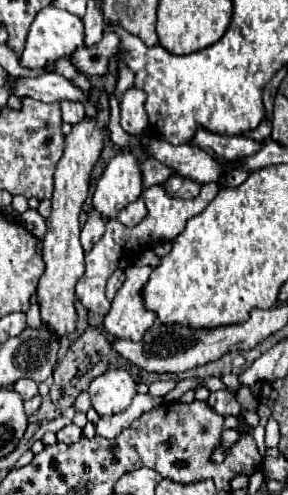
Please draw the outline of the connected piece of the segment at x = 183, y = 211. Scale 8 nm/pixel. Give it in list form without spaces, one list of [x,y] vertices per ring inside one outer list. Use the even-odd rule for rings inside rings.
[[[210,182],[210,184],[202,186],[202,192],[194,200],[182,200],[182,198],[170,198],[170,196],[166,196],[164,186],[146,188],[142,192],[142,198],[146,202],[148,216],[136,228],[126,228],[118,220],[110,220],[106,224],[104,236],[86,254],[86,272],[84,272],[84,276],[80,278],[80,282],[76,286],[76,296],[82,302],[82,306],[86,310],[90,310],[90,312],[96,312],[96,314],[104,316],[110,310],[110,302],[104,296],[104,288],[106,288],[106,282],[112,276],[112,272],[118,270],[118,268],[124,270],[124,268],[132,266],[138,260],[138,252],[148,250],[152,244],[160,242],[160,240],[174,240],[184,230],[186,222],[192,216],[200,214],[216,198],[218,190],[220,190],[220,186],[216,182]]]

